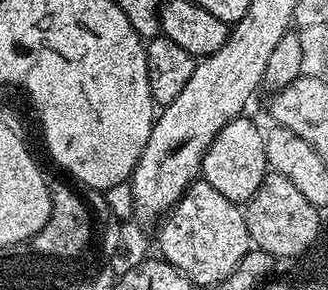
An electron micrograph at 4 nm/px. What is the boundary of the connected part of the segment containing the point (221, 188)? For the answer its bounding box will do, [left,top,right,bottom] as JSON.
[202,114,269,206]

